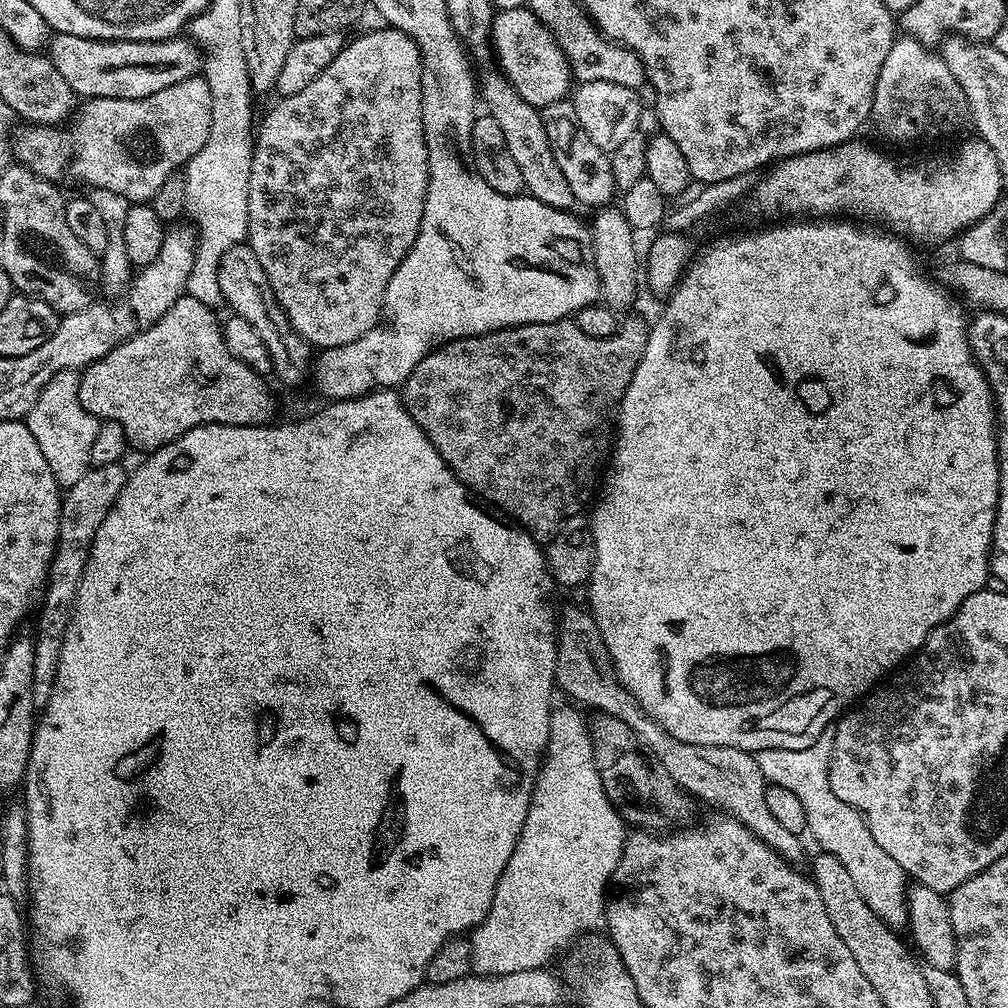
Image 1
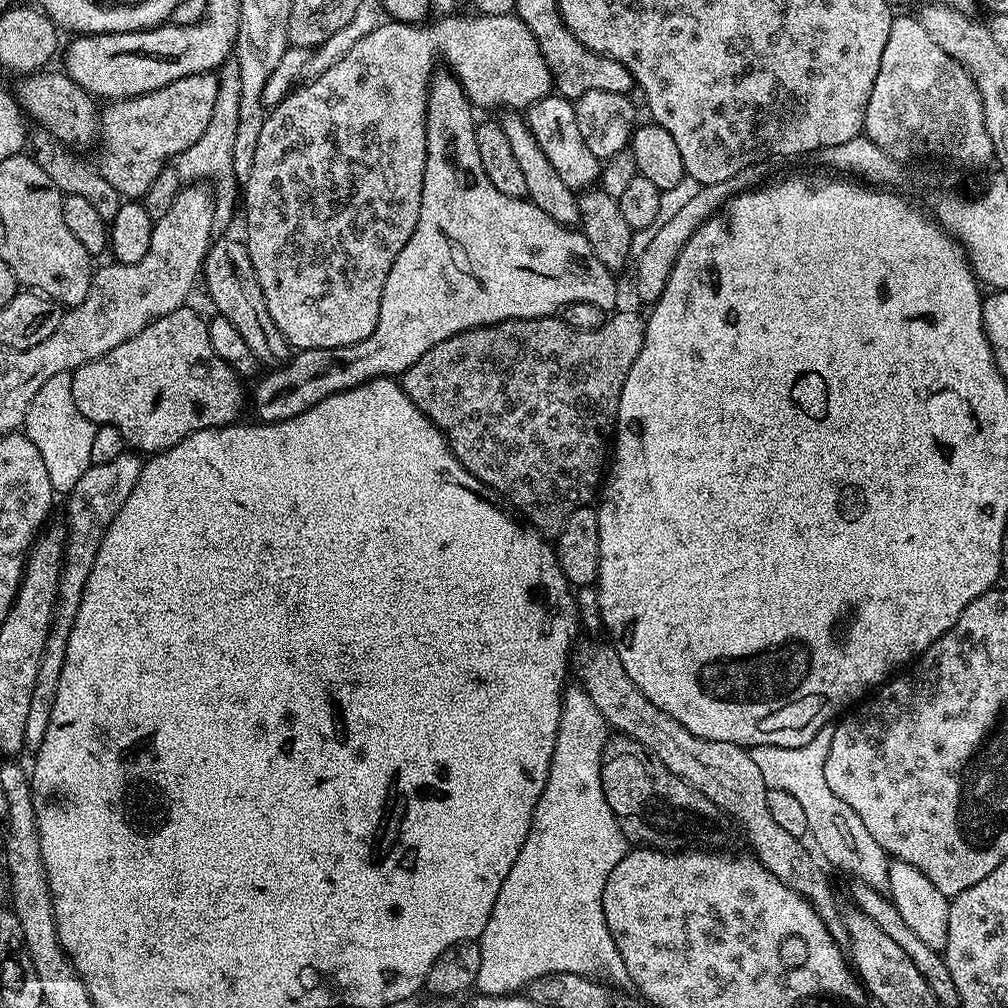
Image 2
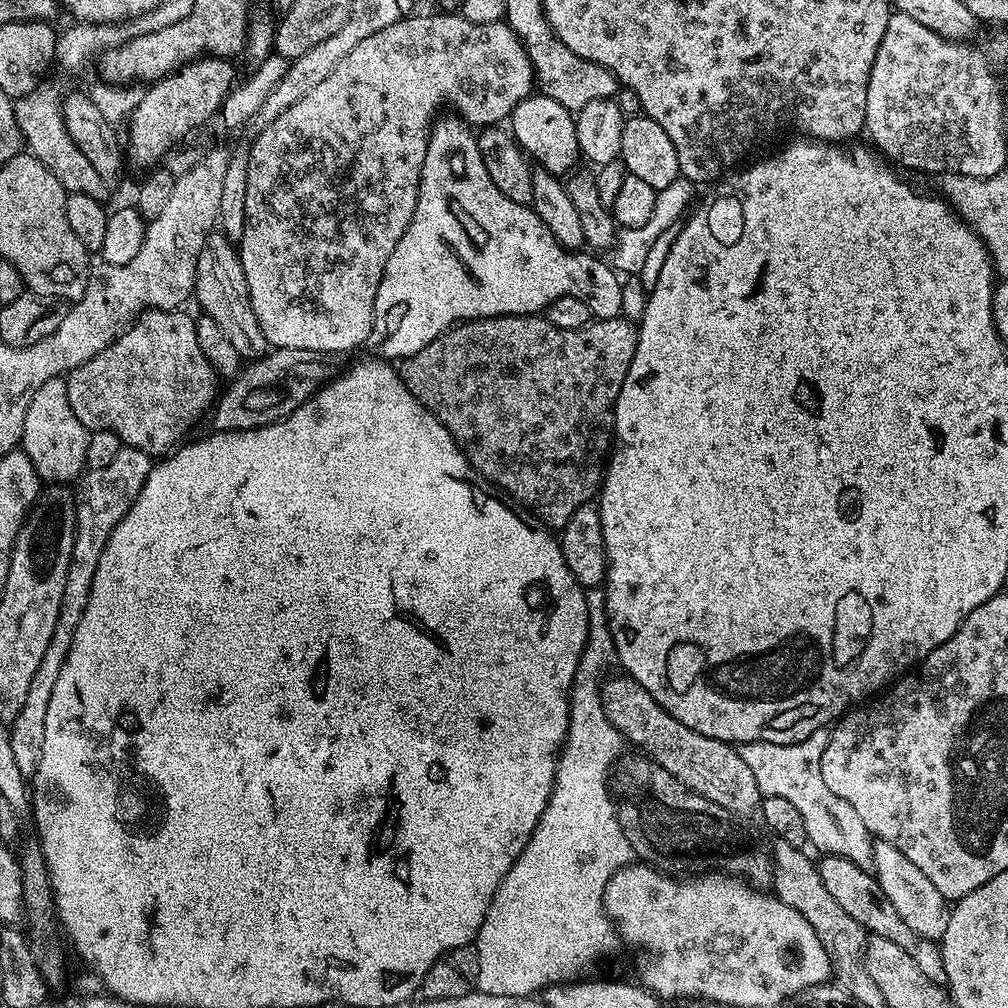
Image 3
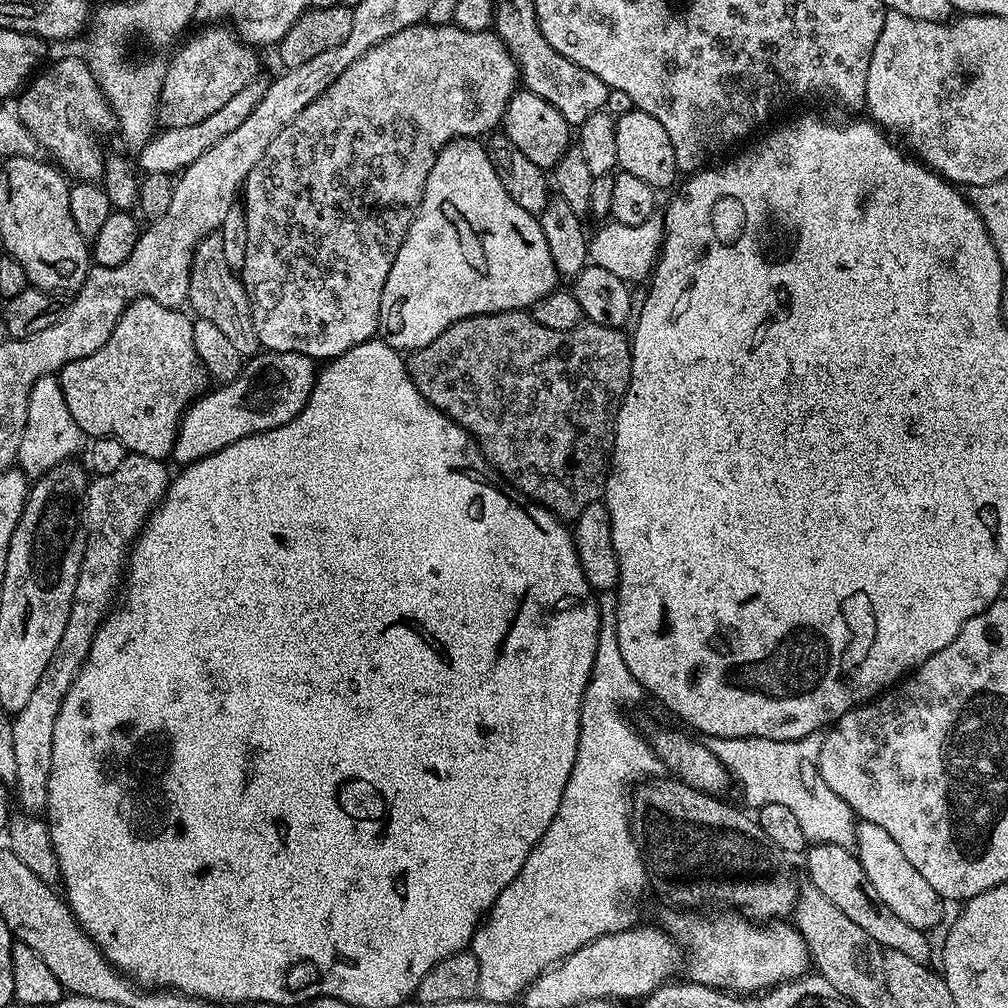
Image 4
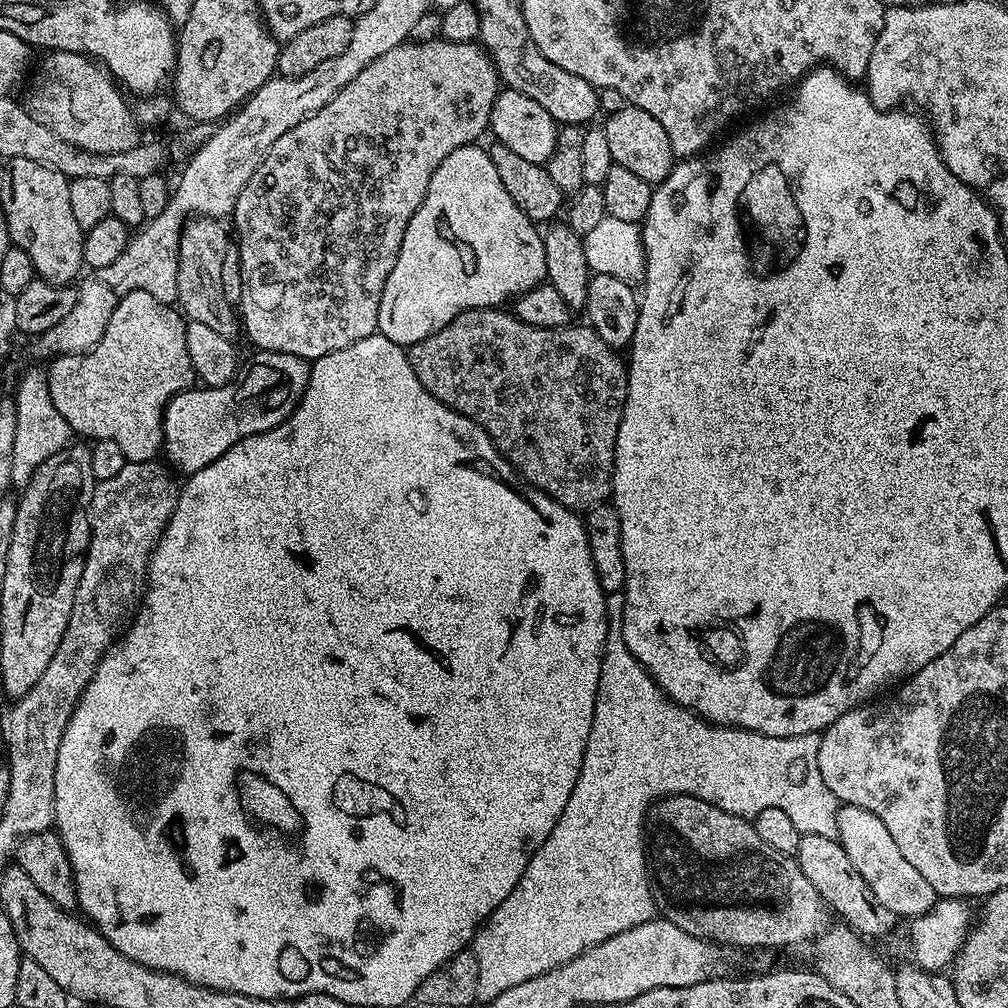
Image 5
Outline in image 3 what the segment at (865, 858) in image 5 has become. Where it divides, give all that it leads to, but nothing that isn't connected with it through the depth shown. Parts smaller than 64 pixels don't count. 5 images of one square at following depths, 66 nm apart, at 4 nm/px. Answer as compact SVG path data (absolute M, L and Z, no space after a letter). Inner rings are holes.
M876 840L872 845L872 868L876 881L882 886L882 891L890 902L894 902L894 910L898 910L898 915L906 921L906 926L914 930L914 934L922 934L922 938L939 942L942 934L946 934L946 922L950 911L949 901L944 899L942 894L938 894L938 889L930 883L930 878L906 858L890 842Z

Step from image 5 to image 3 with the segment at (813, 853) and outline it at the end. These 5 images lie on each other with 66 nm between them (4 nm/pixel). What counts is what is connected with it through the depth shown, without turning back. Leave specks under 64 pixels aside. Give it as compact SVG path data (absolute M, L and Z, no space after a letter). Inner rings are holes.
M827 854L819 857L818 867L822 883L834 897L834 902L838 902L838 906L842 906L842 910L846 910L846 914L850 914L850 918L854 918L854 922L862 925L865 933L878 938L886 938L888 941L894 942L894 946L902 946L902 950L906 950L906 954L910 954L910 958L914 958L914 966L918 966L918 970L922 970L922 974L926 974L926 978L930 978L930 982L941 986L947 985L946 966L942 966L939 943L922 938L922 934L914 934L914 930L910 930L910 926L906 926L906 921L898 915L898 910L894 910L894 902L890 902L890 898L886 898L882 886L869 869L854 866L854 862L850 862L845 856Z

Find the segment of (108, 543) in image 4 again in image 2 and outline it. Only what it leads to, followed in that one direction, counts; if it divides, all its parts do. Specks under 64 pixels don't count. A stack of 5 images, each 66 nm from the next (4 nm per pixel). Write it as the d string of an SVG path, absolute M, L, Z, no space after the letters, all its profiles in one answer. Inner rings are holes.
M125 450L118 458L114 458L114 462L93 464L86 470L86 474L82 474L82 478L78 478L78 486L74 486L74 490L67 493L68 541L64 547L64 565L60 575L56 609L52 615L52 629L46 638L42 666L38 666L38 682L34 682L34 698L30 698L30 714L26 717L25 749L40 748L46 738L46 726L50 726L50 710L54 706L58 690L58 678L62 674L70 630L74 626L82 594L86 590L86 578L90 578L90 570L94 570L94 558L98 558L98 546L102 546L102 538L110 522L114 522L118 510L122 510L126 498L130 498L130 490L134 490L138 482L141 467L141 457Z

